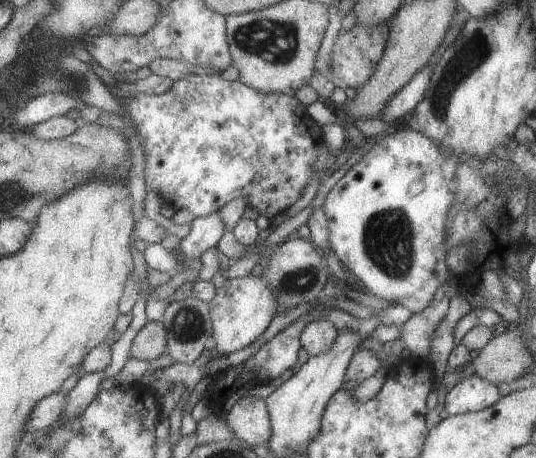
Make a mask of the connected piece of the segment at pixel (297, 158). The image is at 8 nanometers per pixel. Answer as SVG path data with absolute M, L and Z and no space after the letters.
M221 73L189 75L176 83L176 86L166 94L137 94L128 101L128 107L132 112L134 123L141 130L141 133L147 140L148 170L146 178L148 187L159 192L159 195L165 199L175 210L188 209L195 216L205 217L212 216L214 213L221 212L225 205L229 205L234 199L246 197L249 206L256 207L259 215L264 215L270 221L277 215L285 212L296 203L301 197L301 189L311 181L319 179L320 183L328 179L329 169L337 163L337 156L331 153L331 150L321 136L321 126L306 113L306 107L295 96L282 93L264 94L260 91L246 86L239 80L227 81Z

